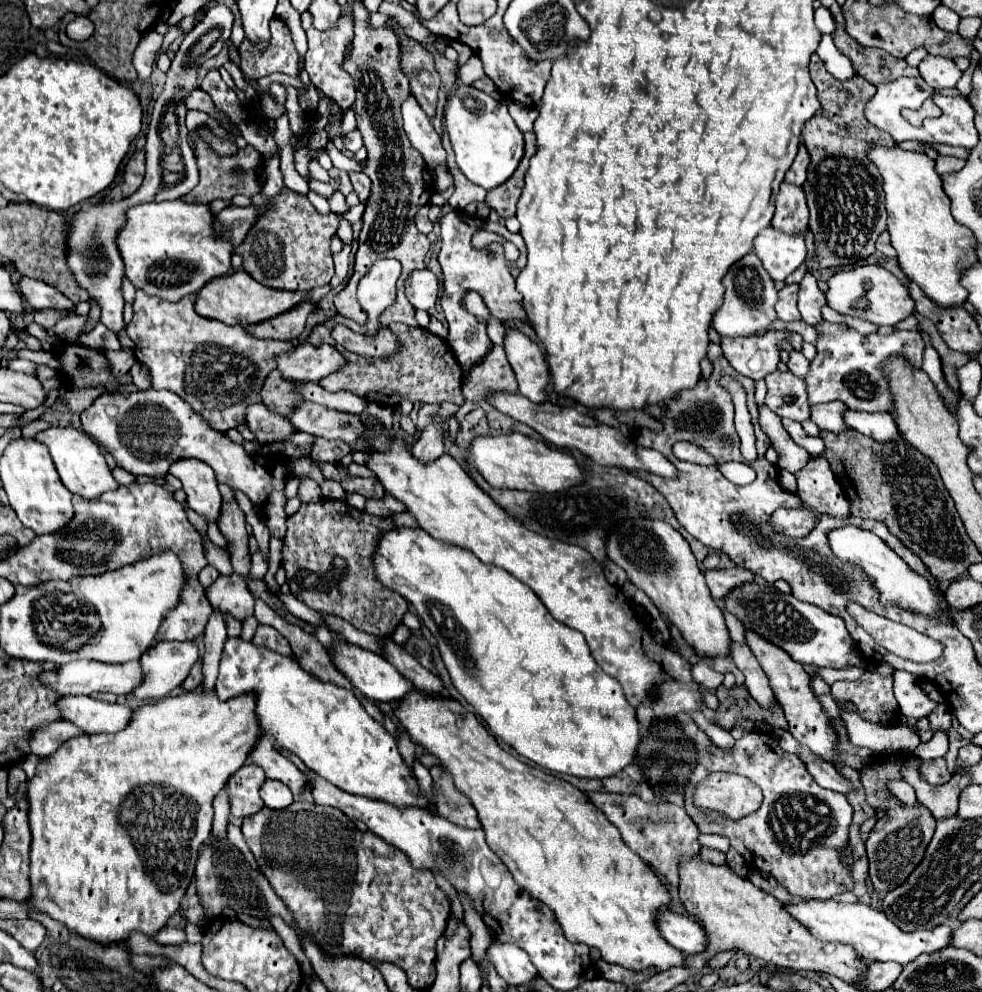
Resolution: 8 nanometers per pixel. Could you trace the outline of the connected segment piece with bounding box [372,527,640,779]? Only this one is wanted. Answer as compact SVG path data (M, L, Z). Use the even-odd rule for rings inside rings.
M392 527L388 531L384 531L378 539L376 545L376 553L372 557L372 565L374 565L374 575L376 579L390 591L402 595L406 601L410 601L416 609L418 619L430 629L430 633L436 637L438 641L438 649L442 655L442 661L452 677L454 687L460 691L460 695L474 707L474 711L486 721L486 725L490 727L490 731L500 737L502 741L506 741L510 747L514 747L520 755L524 755L526 759L534 761L536 765L550 769L550 771L558 771L558 773L568 773L568 775L576 775L576 777L590 777L590 779L598 779L598 777L610 777L618 771L622 771L628 763L632 763L634 753L636 753L636 743L640 741L640 731L638 731L638 721L636 721L636 711L634 707L624 699L622 687L604 671L600 671L600 667L596 665L596 661L590 655L590 649L586 645L586 639L562 625L560 621L556 621L548 609L544 607L544 603L538 599L538 595L524 585L522 581L516 581L516 577L512 577L508 571L496 567L496 565L486 565L482 563L472 551L466 551L464 547L458 545L450 545L446 541L440 541L436 537L432 537L428 531L420 529L420 527Z

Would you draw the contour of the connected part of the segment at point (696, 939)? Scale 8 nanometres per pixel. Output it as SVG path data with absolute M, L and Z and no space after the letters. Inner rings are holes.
M660 909L656 915L656 927L660 929L662 937L672 947L680 949L684 955L704 951L706 931L696 919L682 913L674 913L670 909Z

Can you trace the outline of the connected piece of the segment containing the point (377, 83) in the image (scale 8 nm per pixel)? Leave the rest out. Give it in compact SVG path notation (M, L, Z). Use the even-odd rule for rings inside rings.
M354 3L354 41L352 41L352 57L344 61L344 69L354 77L356 83L356 101L352 109L356 111L358 129L362 131L364 145L368 149L368 165L364 173L372 179L372 193L366 201L364 211L364 227L360 231L360 247L354 261L354 273L348 281L348 285L334 297L336 311L364 323L366 313L356 301L356 285L358 281L368 273L374 261L378 259L398 259L402 263L402 275L400 275L400 291L398 301L388 307L380 317L380 329L392 321L402 321L408 325L416 325L414 321L414 307L408 303L404 295L404 279L414 269L424 269L424 257L430 249L430 241L426 235L422 235L414 225L416 211L426 205L434 193L434 179L428 173L424 159L418 151L414 151L404 135L404 129L400 127L400 107L408 99L410 87L408 79L400 71L400 47L396 43L396 35L388 31L388 27L372 29L368 27L368 9L362 3Z

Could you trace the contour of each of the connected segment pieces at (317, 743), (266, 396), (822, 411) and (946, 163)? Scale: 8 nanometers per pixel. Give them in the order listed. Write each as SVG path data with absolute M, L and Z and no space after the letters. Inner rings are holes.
M228 637L224 643L222 659L220 659L216 695L222 701L228 701L240 695L254 695L256 697L256 709L254 709L256 721L258 721L258 727L264 731L264 735L274 737L282 749L296 753L306 763L308 769L316 771L318 775L328 779L332 785L348 793L386 801L398 807L404 807L404 805L426 807L428 805L426 797L420 793L416 779L410 775L408 767L404 765L402 755L398 753L396 741L384 727L380 727L366 713L358 697L346 687L340 687L332 681L322 681L310 671L304 671L298 665L298 661L292 659L290 655L280 655L268 647L260 647L260 645L254 645L252 641L244 641L242 637Z
M278 371L268 373L264 387L260 391L262 405L272 413L288 415L288 411L292 409L292 403L300 401L300 397L294 395L294 387L296 387L296 383L288 383L288 381L280 379Z
M838 401L830 403L818 403L810 407L810 419L822 429L822 431L832 431L832 433L842 433L848 431L848 425L844 421L844 413L848 407Z
M940 155L940 157L936 159L936 171L938 171L940 175L944 175L944 173L950 173L950 171L959 171L965 164L966 161L963 159Z

